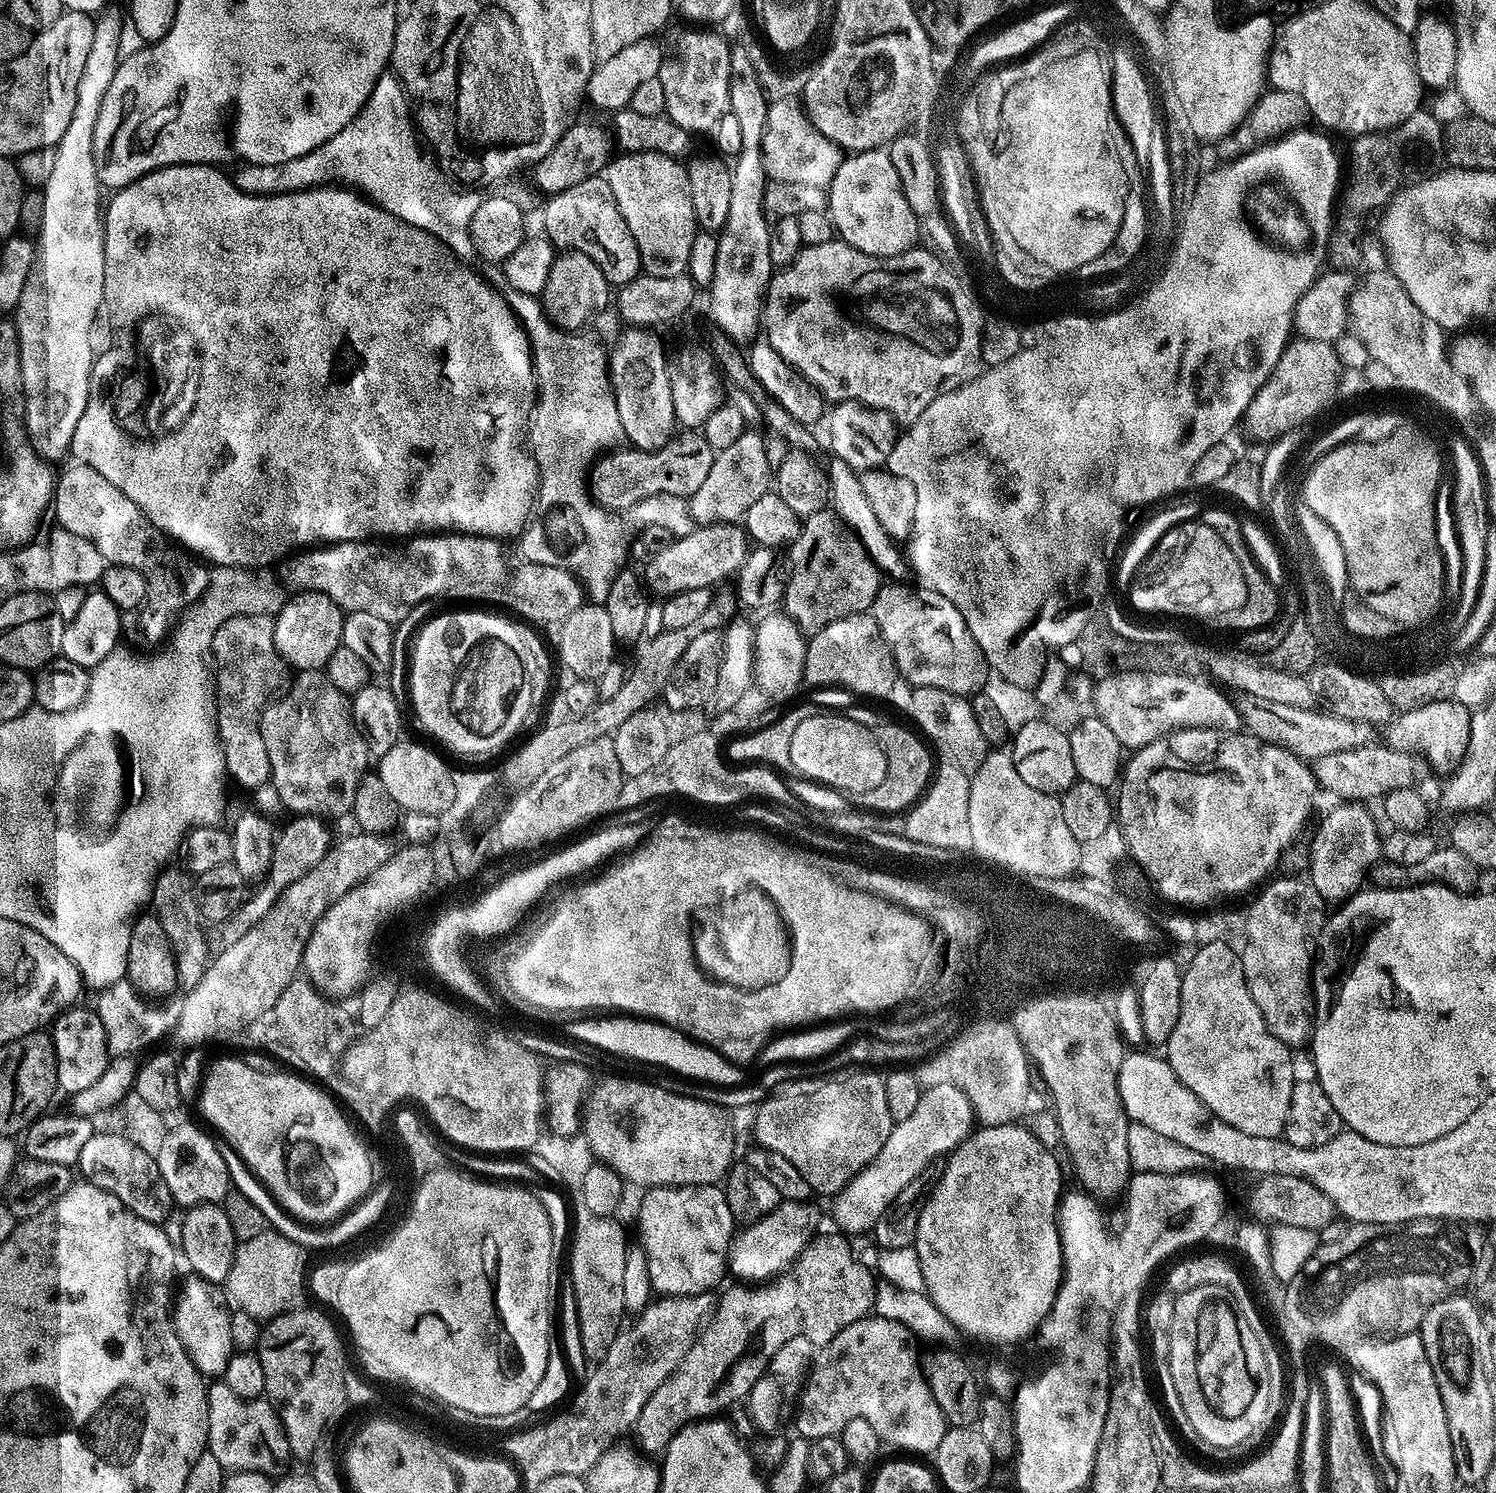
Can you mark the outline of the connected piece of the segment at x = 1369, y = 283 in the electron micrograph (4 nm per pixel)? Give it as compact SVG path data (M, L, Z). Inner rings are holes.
M1391 270L1383 271L1370 273L1352 293L1350 324L1354 332L1366 344L1371 359L1382 362L1383 365L1394 370L1394 375L1401 389L1405 388L1408 392L1417 392L1425 401L1435 397L1436 400L1440 401L1440 404L1447 405L1447 408L1453 409L1455 413L1469 413L1470 409L1473 408L1473 402L1468 388L1465 387L1464 383L1461 383L1456 372L1449 367L1452 358L1450 340L1444 337L1447 336L1445 329L1440 328L1438 322L1430 322L1430 318L1426 318L1422 314L1422 310L1418 310L1418 306L1414 306L1410 294L1406 294L1402 282L1398 282L1398 278Z

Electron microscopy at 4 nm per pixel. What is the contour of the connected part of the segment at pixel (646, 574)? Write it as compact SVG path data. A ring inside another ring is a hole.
M739 523L696 526L690 534L678 536L674 546L652 556L649 564L642 568L642 576L653 593L712 588L720 586L716 584L722 583L727 576L728 579L735 577L749 553L750 537Z

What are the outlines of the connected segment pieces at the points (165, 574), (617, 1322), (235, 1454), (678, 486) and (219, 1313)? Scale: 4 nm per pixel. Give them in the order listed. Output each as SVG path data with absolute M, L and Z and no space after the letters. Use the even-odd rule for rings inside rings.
M79 462L71 463L65 463L54 480L55 523L70 530L70 534L78 534L78 538L86 538L86 542L94 542L98 554L102 554L108 564L130 566L146 578L148 598L139 609L138 617L145 638L156 644L167 632L169 635L173 631L182 614L204 597L210 581L209 565L154 526L154 522L150 522L118 486L102 478L98 470Z
M590 1214L588 1217L579 1217L574 1220L576 1233L572 1236L572 1242L570 1238L570 1248L572 1244L572 1296L576 1299L576 1328L580 1331L580 1348L584 1351L585 1358L592 1360L591 1362L598 1362L602 1358L606 1358L606 1350L610 1350L610 1345L614 1343L614 1338L619 1334L622 1325L625 1323L626 1309L622 1302L622 1281L626 1271L626 1254L628 1253L630 1242L627 1242L624 1238L624 1228L616 1220L618 1219L607 1216L594 1216L593 1214Z
M222 1382L208 1384L208 1446L207 1451L218 1458L218 1462L229 1473L233 1472L267 1472L275 1474L287 1460L290 1460L288 1438L284 1432L281 1413L277 1411L271 1400L261 1398L247 1400L234 1394L230 1386Z
M696 430L681 431L660 452L643 452L641 448L624 446L601 455L591 465L590 496L599 507L613 514L623 513L623 508L635 509L651 496L690 498L698 494L702 482L706 482L706 474L710 474L715 457L710 442L706 442L704 435Z
M188 1278L184 1289L179 1289L174 1300L174 1319L176 1333L186 1350L190 1354L190 1362L205 1378L223 1377L226 1362L230 1362L234 1345L231 1338L232 1312L226 1305L220 1304L217 1285L210 1284L199 1278Z

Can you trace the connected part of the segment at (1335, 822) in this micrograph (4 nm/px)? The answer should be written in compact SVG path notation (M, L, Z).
M1340 802L1324 816L1312 836L1312 853L1308 856L1307 879L1326 902L1349 900L1361 891L1366 873L1382 856L1382 832L1376 829L1371 807L1360 802Z

